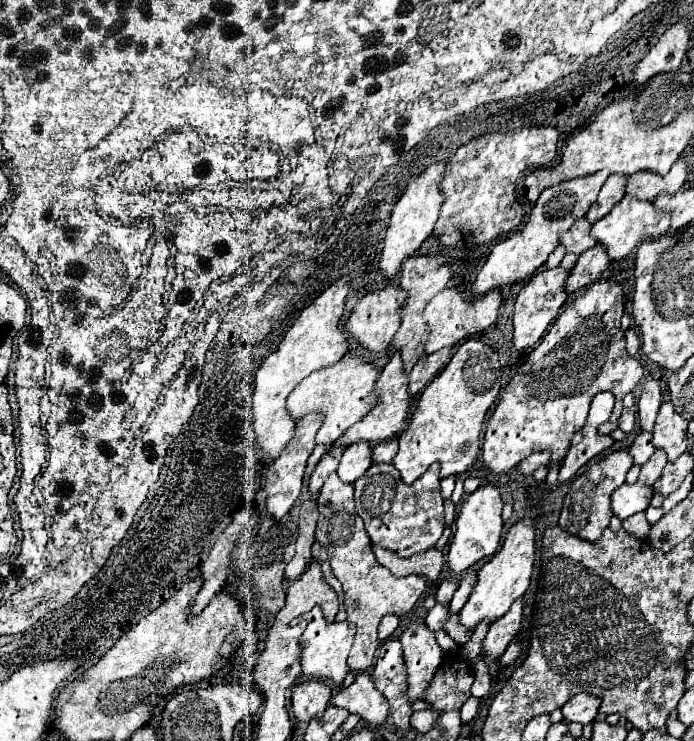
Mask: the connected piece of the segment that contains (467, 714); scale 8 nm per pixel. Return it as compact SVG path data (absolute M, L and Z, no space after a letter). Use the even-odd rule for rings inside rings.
M471 696L471 698L461 706L461 720L463 720L463 722L469 722L471 718L475 718L477 706L479 706L479 700Z

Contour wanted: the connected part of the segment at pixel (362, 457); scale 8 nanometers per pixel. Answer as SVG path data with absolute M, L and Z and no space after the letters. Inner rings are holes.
M357 442L357 444L351 444L345 448L339 468L337 468L337 474L343 482L353 484L357 478L361 478L367 472L367 468L371 464L373 464L371 446L367 442Z

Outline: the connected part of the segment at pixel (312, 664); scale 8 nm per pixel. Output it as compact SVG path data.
M313 608L311 612L307 612L303 616L309 624L305 628L305 632L299 638L299 646L301 646L301 668L303 668L303 676L307 680L325 680L331 684L341 684L343 678L347 676L349 668L347 668L347 656L353 644L353 636L355 636L355 628L349 622L325 622L321 608Z

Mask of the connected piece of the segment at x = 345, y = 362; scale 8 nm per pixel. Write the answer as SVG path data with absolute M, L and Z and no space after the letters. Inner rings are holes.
M345 356L341 358L337 364L323 368L319 372L313 372L311 376L307 376L289 396L287 396L287 412L293 420L299 420L311 412L319 412L323 414L323 424L317 432L317 444L333 444L333 440L337 440L349 426L353 426L355 422L359 422L371 408L371 404L375 404L375 382L377 382L379 372L375 370L375 366L371 362L367 362L361 356Z

